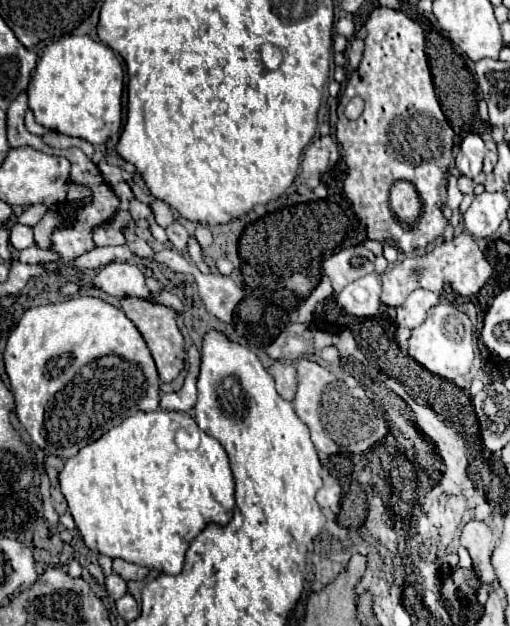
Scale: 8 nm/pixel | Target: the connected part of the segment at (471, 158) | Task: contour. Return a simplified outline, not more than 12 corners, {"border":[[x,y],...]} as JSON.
{"border":[[463,138],[455,166],[475,178],[483,168],[483,138]]}

